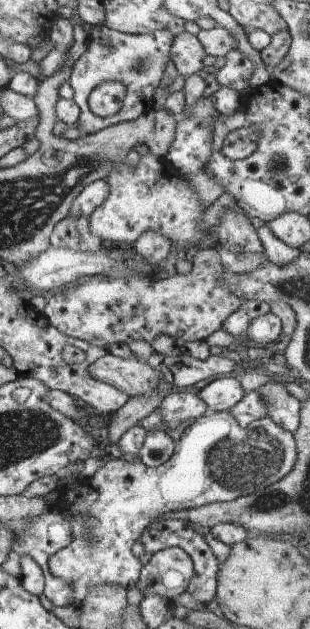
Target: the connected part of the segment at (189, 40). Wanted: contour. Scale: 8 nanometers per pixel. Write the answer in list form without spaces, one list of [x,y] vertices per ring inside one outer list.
[[[185,30],[175,36],[171,49],[171,61],[175,63],[179,75],[185,79],[202,70],[205,56],[206,53],[197,36]]]

